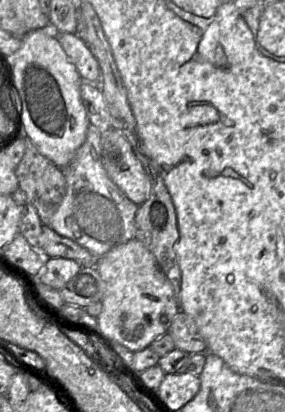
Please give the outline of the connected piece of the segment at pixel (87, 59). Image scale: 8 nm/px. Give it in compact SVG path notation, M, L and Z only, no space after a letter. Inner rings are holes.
M56 33L56 37L68 58L75 64L82 81L100 84L99 63L86 42L76 33Z

